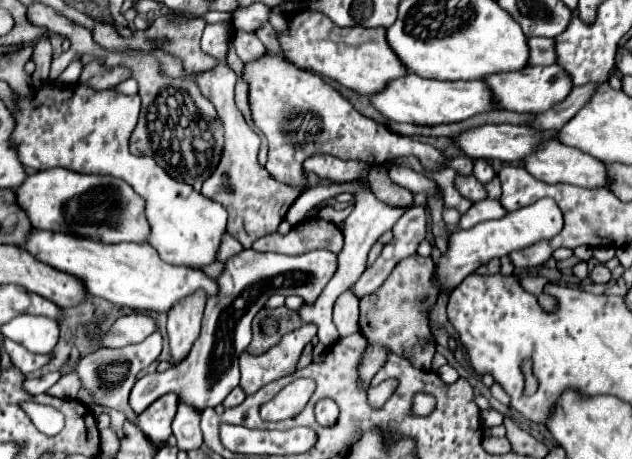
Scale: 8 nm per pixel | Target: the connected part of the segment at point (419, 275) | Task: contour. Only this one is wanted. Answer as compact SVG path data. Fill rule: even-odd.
M410 255L394 267L388 275L386 283L374 291L374 295L366 295L360 299L360 333L366 337L368 345L362 353L362 363L358 365L358 387L364 391L370 387L372 377L386 363L388 353L396 353L406 357L414 367L422 371L432 371L432 357L436 353L436 341L430 333L430 309L434 307L440 287L434 283L436 263L432 257Z

